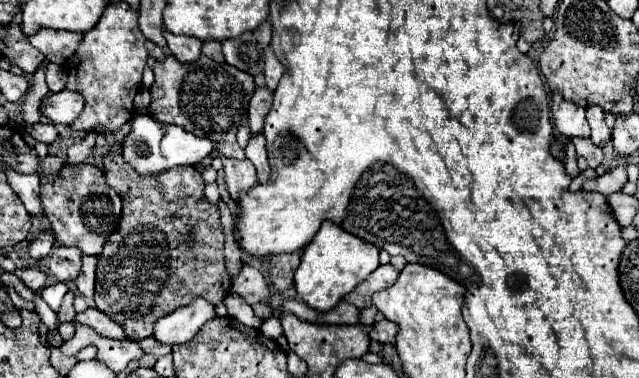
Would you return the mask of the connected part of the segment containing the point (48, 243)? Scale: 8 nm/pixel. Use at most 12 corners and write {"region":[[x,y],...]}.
{"region":[[43,232],[29,244],[29,256],[41,260],[51,252],[51,232]]}

